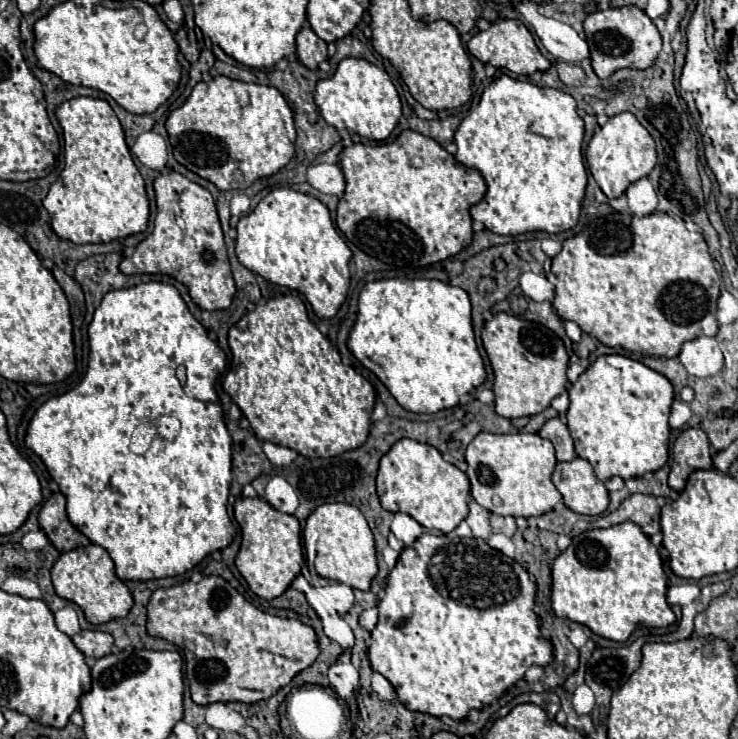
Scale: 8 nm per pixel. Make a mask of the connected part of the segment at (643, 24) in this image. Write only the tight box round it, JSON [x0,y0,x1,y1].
[584,7,662,79]

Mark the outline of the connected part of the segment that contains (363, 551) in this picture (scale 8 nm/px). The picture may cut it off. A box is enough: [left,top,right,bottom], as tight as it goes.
[304,503,378,591]

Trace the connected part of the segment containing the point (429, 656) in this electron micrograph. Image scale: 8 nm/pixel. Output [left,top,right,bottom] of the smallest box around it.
[368,533,554,719]

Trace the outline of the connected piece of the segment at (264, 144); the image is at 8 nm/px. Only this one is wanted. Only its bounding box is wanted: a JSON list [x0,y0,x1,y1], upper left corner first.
[166,77,294,189]

